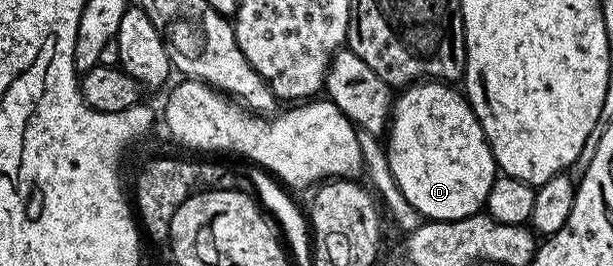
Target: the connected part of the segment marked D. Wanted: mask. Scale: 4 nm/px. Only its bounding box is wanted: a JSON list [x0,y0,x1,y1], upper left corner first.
[385,80,496,222]

